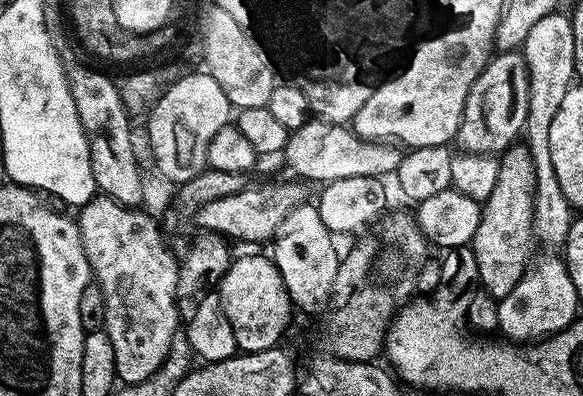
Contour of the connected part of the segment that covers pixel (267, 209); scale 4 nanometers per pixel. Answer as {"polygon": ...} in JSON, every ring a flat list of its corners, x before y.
{"polygon":[[300,181,296,182,298,183,260,183,257,187,248,185,244,190,234,193,230,197,218,197,218,201,210,201,206,205,202,205,202,209,198,209,194,220,195,226,200,226,201,232,227,237,232,241,241,239,244,243,266,242,265,244,267,244,269,241,275,240,282,221,286,221,286,217,290,217,303,203,309,202,310,196,308,196,307,189,303,187,305,184]]}

